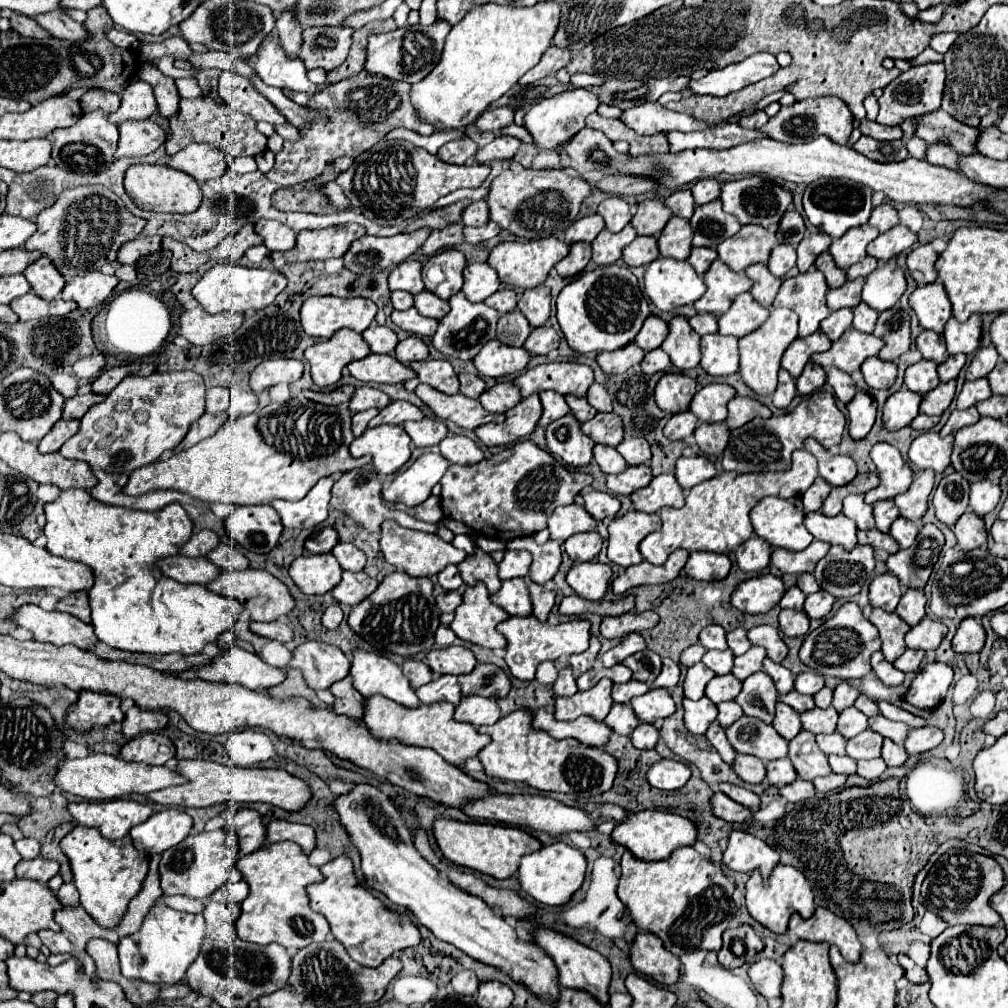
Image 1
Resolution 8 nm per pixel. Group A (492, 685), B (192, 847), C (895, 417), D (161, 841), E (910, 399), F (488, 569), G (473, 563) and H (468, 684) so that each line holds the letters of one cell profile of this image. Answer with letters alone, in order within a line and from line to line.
A H
B
C E
D
F G

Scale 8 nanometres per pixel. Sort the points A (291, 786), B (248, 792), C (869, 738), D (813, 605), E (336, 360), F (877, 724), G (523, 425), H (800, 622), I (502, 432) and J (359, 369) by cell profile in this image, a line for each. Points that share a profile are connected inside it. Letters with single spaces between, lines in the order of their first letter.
A B
C
D
E
F
G I
H
J

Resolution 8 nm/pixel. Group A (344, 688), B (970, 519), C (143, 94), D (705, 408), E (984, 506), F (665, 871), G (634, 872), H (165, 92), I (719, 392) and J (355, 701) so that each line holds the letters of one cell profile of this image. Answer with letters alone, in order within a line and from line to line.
A J
B
C
D I
E
F G
H

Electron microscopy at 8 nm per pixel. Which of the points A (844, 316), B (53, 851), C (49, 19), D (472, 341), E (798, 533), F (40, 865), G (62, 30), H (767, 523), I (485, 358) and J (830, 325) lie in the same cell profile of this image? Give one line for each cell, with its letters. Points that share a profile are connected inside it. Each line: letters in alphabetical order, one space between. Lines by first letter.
A J
B
C G
D
E H
F
I

